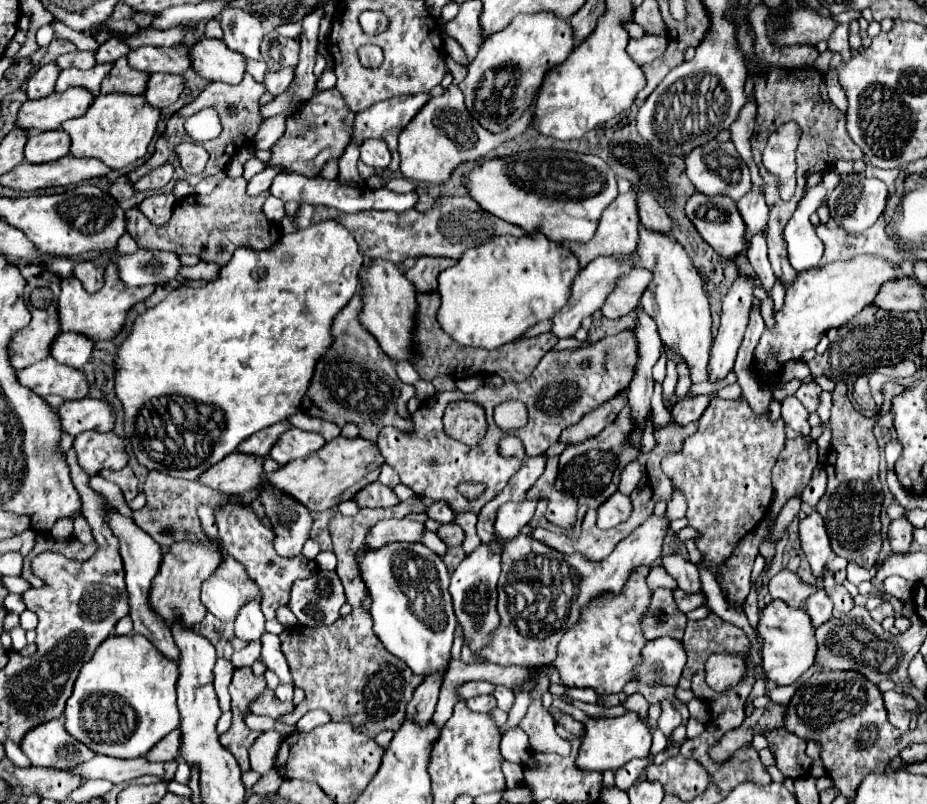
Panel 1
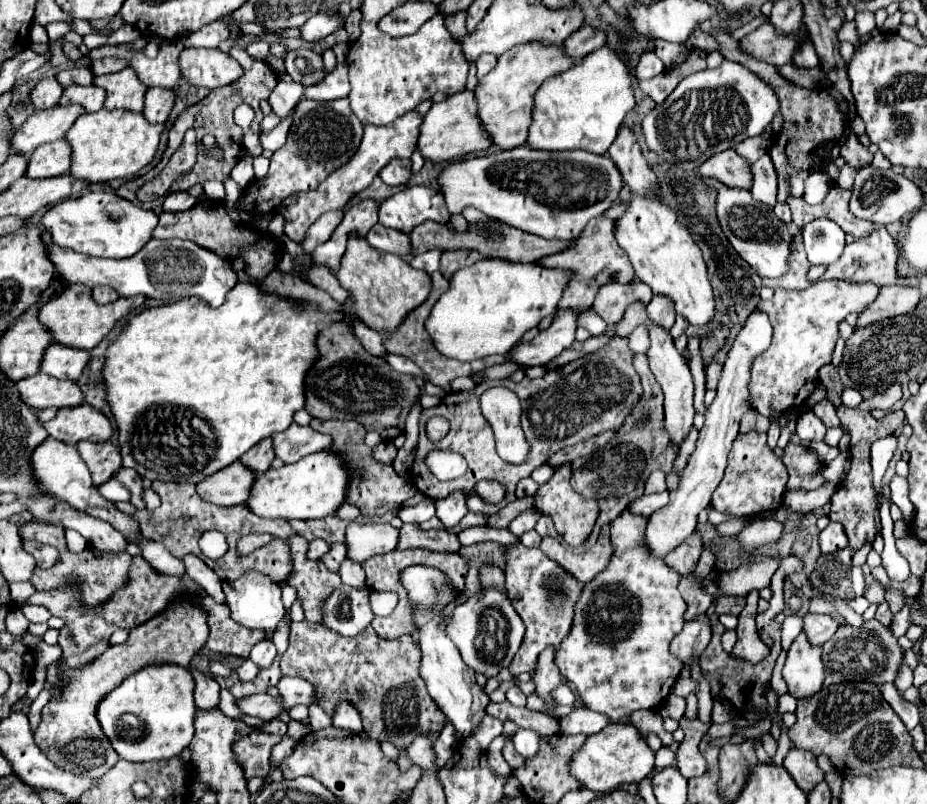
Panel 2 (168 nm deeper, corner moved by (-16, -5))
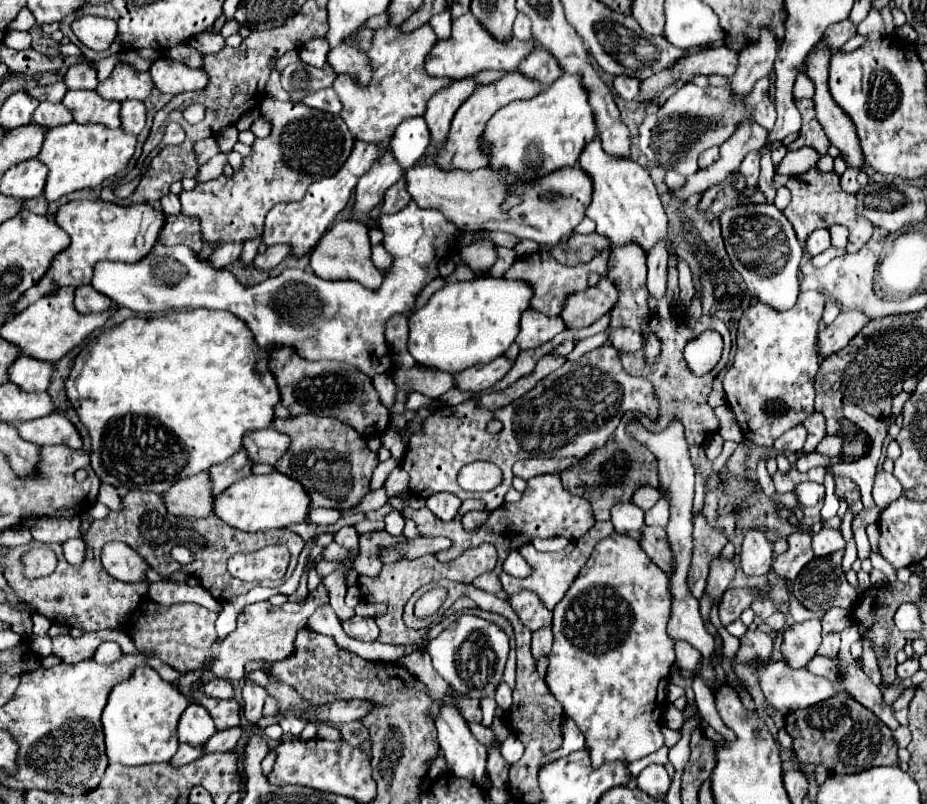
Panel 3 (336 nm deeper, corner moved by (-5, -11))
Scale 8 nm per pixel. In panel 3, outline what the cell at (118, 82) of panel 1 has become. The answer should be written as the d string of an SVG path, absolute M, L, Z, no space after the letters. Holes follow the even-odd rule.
M95 89L91 91L67 91L63 103L73 111L77 123L101 123L111 129L121 127L121 103L103 99Z

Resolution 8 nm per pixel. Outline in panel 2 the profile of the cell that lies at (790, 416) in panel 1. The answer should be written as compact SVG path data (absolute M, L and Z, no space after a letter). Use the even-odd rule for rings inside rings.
M806 411L806 413L802 413L798 417L798 421L796 421L796 435L802 441L806 441L806 443L822 441L824 433L826 433L826 427L822 425L822 421L812 411Z

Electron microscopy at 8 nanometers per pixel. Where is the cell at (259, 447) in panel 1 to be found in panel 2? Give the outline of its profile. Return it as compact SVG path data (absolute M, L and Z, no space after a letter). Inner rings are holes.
M272 439L260 441L260 445L254 445L244 457L240 459L242 465L252 469L254 473L264 473L270 469L270 463L274 459L274 449L272 449Z

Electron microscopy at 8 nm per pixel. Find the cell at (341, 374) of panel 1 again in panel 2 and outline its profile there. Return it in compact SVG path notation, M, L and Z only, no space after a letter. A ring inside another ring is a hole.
M332 323L332 325L324 325L316 337L316 345L318 345L318 353L320 357L316 359L316 363L312 365L312 369L308 371L306 377L306 405L304 409L318 419L348 419L352 417L354 421L362 423L366 431L378 431L384 439L394 439L398 435L402 435L404 431L404 419L414 403L414 399L420 393L420 387L416 385L414 377L410 375L402 375L396 373L384 359L370 355L358 341L358 337L352 333L352 329L348 325L340 325L340 323Z

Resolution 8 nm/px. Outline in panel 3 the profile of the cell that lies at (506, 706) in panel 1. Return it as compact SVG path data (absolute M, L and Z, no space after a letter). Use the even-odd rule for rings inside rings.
M501 683L501 685L497 687L495 701L497 701L497 705L499 705L503 711L509 711L509 709L511 709L513 699L511 699L511 689L509 689L509 685L507 685L507 683Z

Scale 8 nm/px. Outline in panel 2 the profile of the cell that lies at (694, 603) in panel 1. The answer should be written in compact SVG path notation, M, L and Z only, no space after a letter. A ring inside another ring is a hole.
M720 597L716 603L716 613L732 613L732 615L740 615L740 611L744 609L744 597Z

